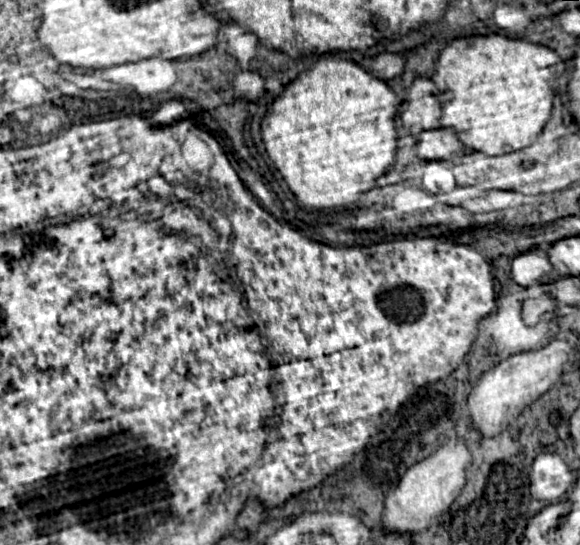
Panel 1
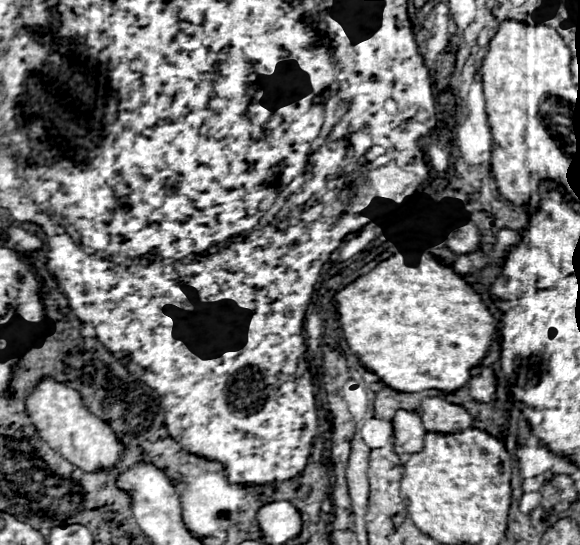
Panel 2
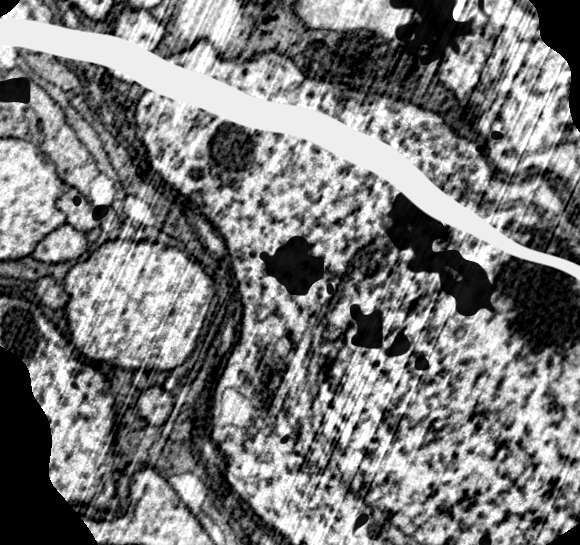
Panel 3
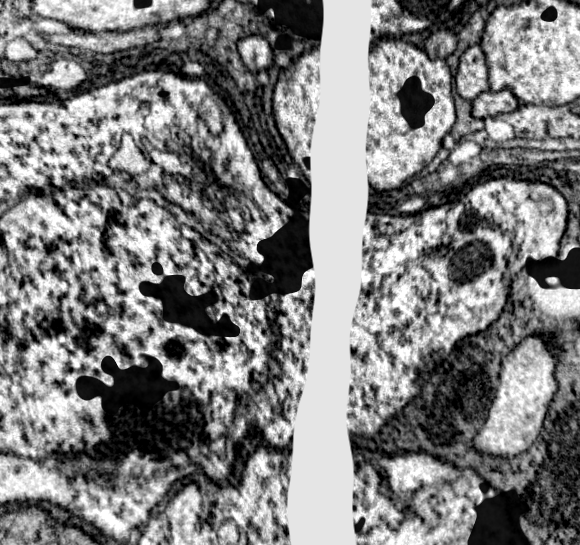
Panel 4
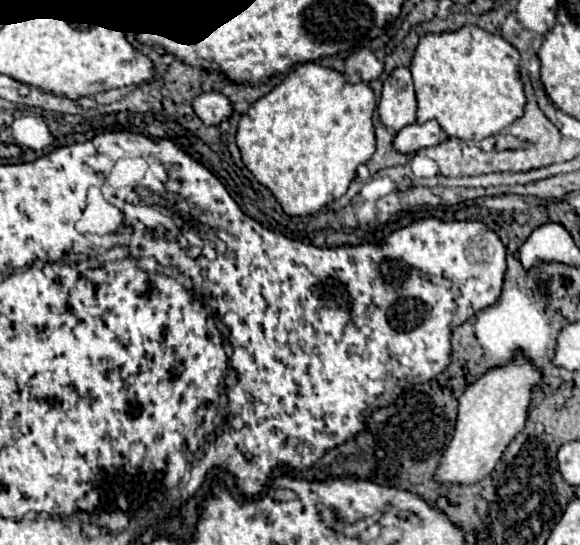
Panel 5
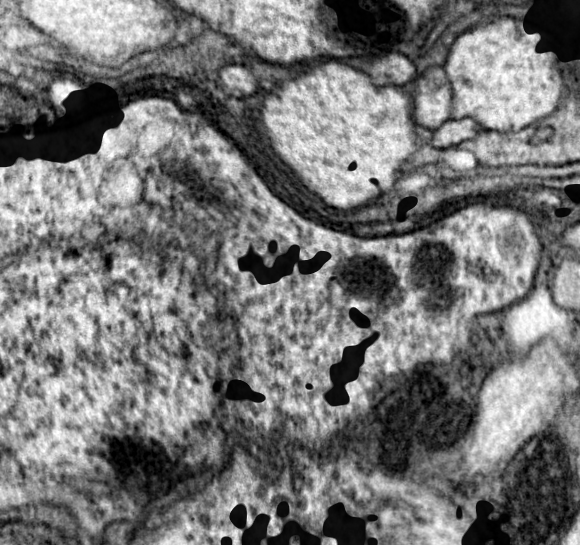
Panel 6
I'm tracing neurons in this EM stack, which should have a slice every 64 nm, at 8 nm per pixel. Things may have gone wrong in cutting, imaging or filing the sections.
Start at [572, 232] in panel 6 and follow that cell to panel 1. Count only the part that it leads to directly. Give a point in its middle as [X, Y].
[529, 266]

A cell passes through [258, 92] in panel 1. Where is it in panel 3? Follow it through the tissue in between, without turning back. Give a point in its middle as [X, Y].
[154, 404]

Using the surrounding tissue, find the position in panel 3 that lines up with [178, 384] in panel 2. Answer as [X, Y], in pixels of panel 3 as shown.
[305, 95]

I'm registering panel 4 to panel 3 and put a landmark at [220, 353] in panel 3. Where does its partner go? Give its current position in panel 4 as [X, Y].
[261, 150]

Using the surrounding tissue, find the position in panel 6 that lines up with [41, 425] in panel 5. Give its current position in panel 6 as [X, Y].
[47, 388]

